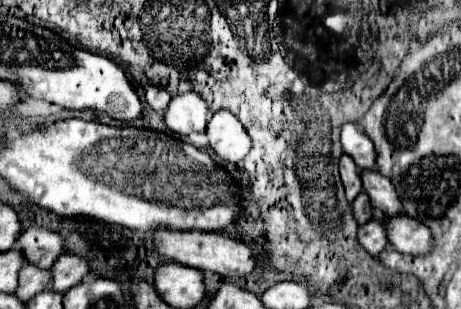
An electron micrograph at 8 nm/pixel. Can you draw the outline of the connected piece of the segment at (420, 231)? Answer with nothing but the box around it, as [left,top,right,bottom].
[385,216,433,256]

